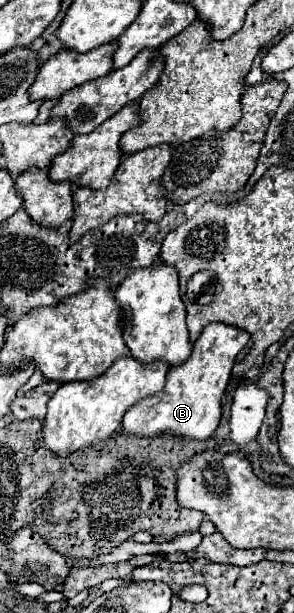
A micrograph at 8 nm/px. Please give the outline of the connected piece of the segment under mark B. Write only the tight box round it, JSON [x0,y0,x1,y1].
[123,324,249,440]

